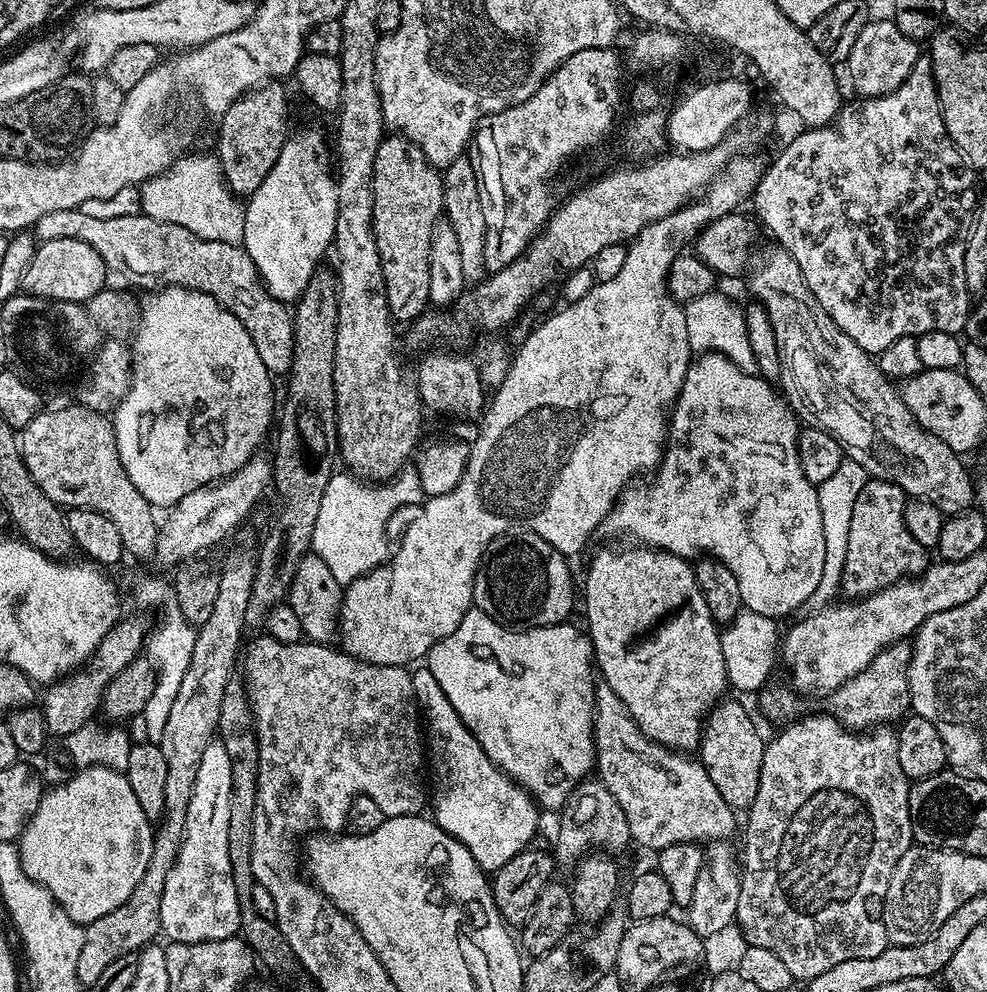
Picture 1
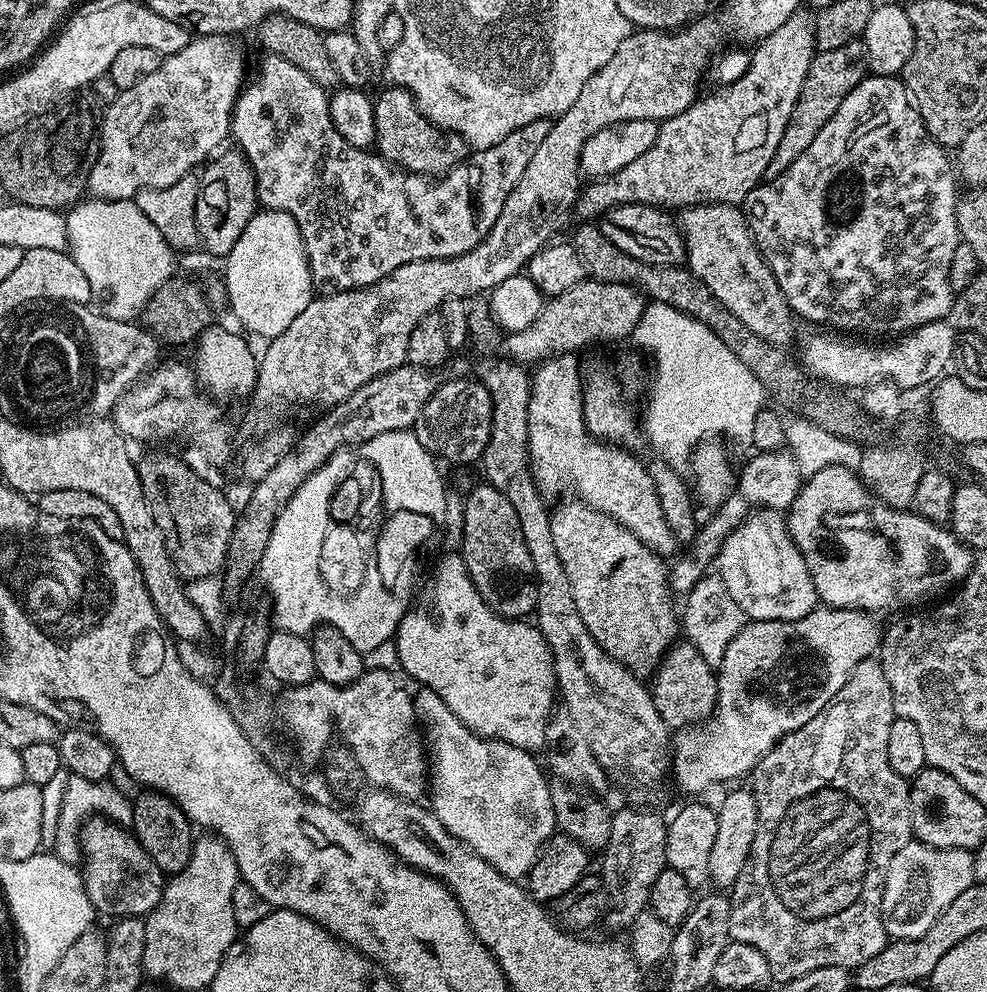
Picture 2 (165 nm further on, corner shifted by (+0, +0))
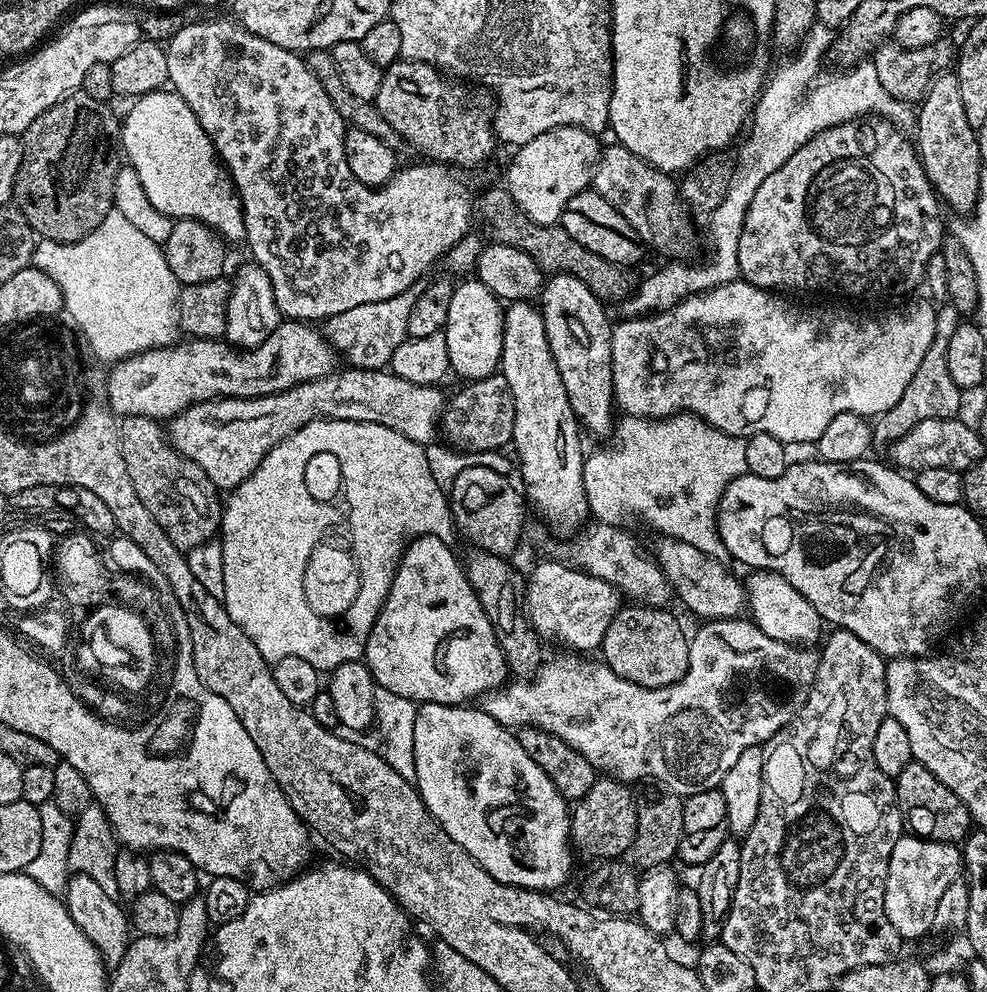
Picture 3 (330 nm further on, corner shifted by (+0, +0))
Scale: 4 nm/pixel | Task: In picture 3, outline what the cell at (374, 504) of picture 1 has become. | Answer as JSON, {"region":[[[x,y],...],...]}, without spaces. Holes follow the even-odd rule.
{"region":[[[314,419],[278,442],[266,454],[261,465],[244,482],[231,490],[222,508],[218,533],[218,539],[222,546],[222,556],[220,557],[222,603],[233,622],[244,631],[246,638],[250,638],[250,642],[254,642],[254,646],[258,646],[258,654],[262,654],[262,658],[268,664],[276,664],[282,658],[306,658],[306,662],[310,662],[310,666],[320,669],[321,673],[328,674],[332,669],[342,666],[346,662],[360,660],[366,650],[370,630],[390,594],[394,574],[398,570],[401,558],[404,557],[404,549],[409,541],[417,536],[433,536],[447,544],[455,545],[457,543],[458,536],[456,522],[452,518],[452,505],[445,489],[443,492],[439,482],[436,481],[437,473],[431,472],[429,469],[424,450],[425,445],[416,444],[397,430],[388,429],[386,426],[360,421]],[[320,450],[332,450],[338,456],[342,456],[344,474],[338,480],[334,490],[328,490],[324,486],[324,482],[320,486],[312,486],[312,482],[310,482],[310,486],[306,484],[308,476],[306,476],[304,464],[306,464],[308,456],[312,456],[312,452],[320,452]]]}

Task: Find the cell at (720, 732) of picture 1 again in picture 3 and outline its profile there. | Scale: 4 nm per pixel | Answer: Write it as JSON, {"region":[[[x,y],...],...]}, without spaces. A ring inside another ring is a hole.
{"region":[[[624,606],[606,628],[602,645],[603,663],[616,676],[647,688],[661,688],[681,680],[690,662],[689,637],[684,636],[676,616],[664,608]]]}

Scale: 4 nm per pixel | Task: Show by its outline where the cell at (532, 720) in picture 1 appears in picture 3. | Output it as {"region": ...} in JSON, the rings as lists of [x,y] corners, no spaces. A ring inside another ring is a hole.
{"region":[[[417,536],[405,547],[390,594],[370,630],[362,657],[377,685],[420,704],[463,705],[475,701],[475,696],[483,698],[495,692],[510,676],[504,652],[496,640],[496,628],[466,578],[461,557],[452,551],[453,545],[433,536]]]}

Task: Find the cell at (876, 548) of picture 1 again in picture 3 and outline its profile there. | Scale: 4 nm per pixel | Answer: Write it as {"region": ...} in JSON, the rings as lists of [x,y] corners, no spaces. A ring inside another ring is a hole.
{"region":[[[944,302],[937,307],[934,322],[934,342],[930,342],[930,350],[926,350],[926,358],[918,365],[914,378],[906,385],[902,398],[890,406],[881,416],[875,417],[872,424],[872,443],[877,449],[887,449],[906,430],[910,430],[918,422],[926,422],[930,418],[957,419],[960,413],[960,396],[962,389],[950,378],[950,370],[946,367],[946,349],[950,347],[950,338],[954,330],[962,323],[962,314],[950,302]]]}

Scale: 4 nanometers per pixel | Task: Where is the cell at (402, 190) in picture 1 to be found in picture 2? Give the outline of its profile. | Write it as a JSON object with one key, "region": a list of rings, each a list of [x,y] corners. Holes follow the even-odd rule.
{"region":[[[388,86],[388,89],[374,100],[374,122],[376,123],[375,151],[383,156],[389,164],[403,168],[405,172],[414,172],[417,176],[439,178],[445,172],[458,167],[462,161],[468,159],[470,149],[464,139],[456,132],[446,132],[428,119],[418,110],[414,98],[406,88]]]}

